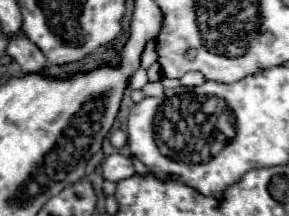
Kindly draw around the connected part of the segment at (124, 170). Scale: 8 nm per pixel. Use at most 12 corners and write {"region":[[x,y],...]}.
{"region":[[110,154],[102,162],[102,176],[110,182],[130,178],[132,160]]}

